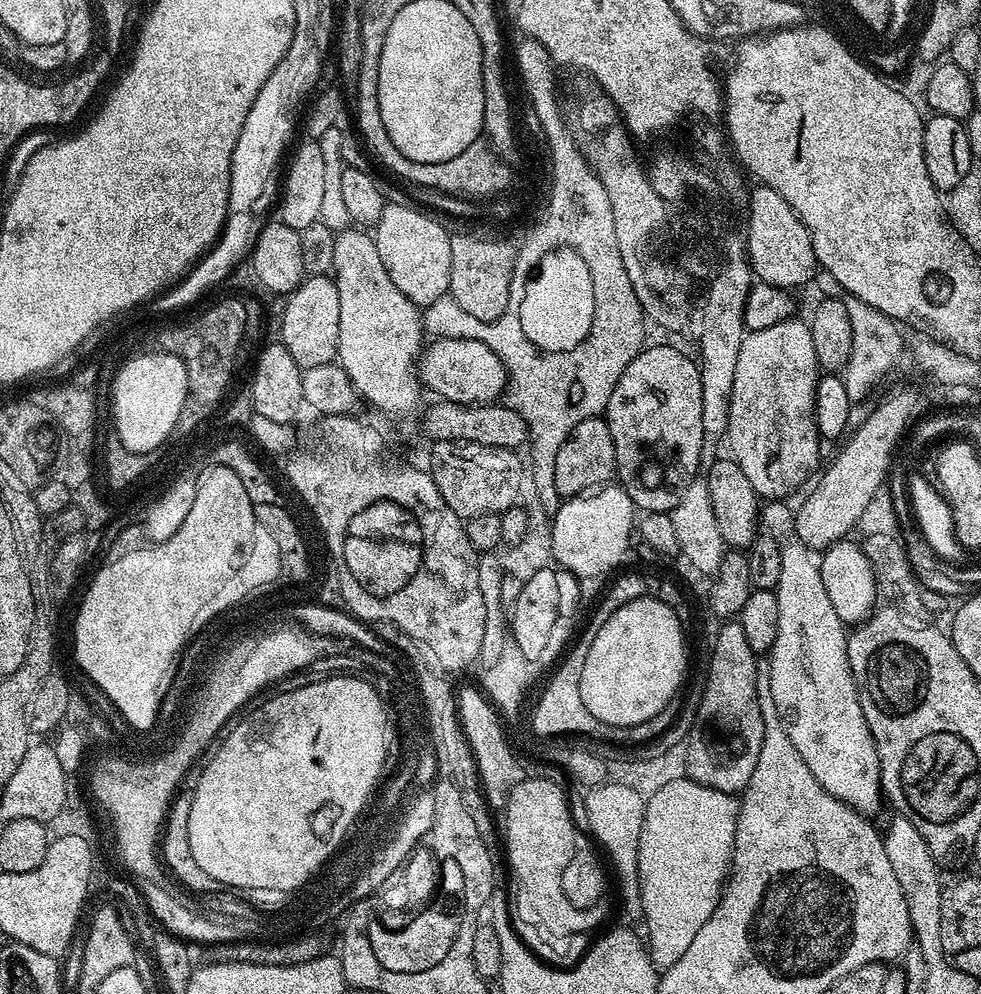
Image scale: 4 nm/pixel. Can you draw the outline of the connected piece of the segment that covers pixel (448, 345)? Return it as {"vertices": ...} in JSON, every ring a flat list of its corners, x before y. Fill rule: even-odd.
{"vertices":[[436,338,421,351,418,361,420,383,425,389,437,392,441,401,466,405,495,404,505,395,508,371,490,346,477,340]]}

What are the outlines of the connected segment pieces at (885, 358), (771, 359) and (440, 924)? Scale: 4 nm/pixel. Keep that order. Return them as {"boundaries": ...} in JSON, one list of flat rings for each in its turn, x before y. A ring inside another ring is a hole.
{"boundaries":[[[845,295,843,302,846,306,846,314,850,314,850,326,854,334,854,344,850,346,850,358,844,367,842,379,846,386,846,394,850,394,850,398,853,402,864,402,869,399,868,395,875,390,876,383,878,383,888,371,893,371,893,369,896,368,898,353,902,350,902,341,899,336,896,336,897,329,894,327,896,321,890,319,886,314,874,310,874,306,866,306,866,302,862,302,858,298,854,298,850,295]],[[798,318,783,320,782,322,778,323,775,326,767,327,765,330,760,330,758,332,748,332,747,335,745,335,744,340,741,342,741,350,738,352,738,362,735,367,735,373,734,373,733,392,732,396,729,398,729,422,728,422,728,431,726,435,726,444,728,448,729,446,732,447,732,452,730,452,731,459,736,461,736,465,739,466,739,468,742,470,742,474,746,474,746,478,750,478,750,486,754,486,756,495,764,500,787,499,788,495,790,495,798,486,802,485,809,478,810,474,813,471,814,471,813,474,817,471,816,466,820,460,820,444,822,445,822,438,817,430,816,417,814,412,814,402,816,401,817,382,820,377,820,367,817,362,817,355,814,352,814,342,813,338,810,335,808,324,805,321,800,322,798,320,799,320]],[[440,868,437,872,437,885,431,899,412,912,401,928,387,928,377,923,374,928,378,937,378,955,382,967,394,970,396,976,416,976,425,970,436,969,449,956,450,950,459,941,462,922,470,918,474,906,468,901,466,877,457,868]]]}

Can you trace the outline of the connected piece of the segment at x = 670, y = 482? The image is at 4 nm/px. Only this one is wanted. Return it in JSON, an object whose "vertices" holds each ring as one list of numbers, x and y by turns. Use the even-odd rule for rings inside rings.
{"vertices":[[676,346,645,347,622,370,606,419,614,438,619,486,641,513,671,513,684,487,701,471,702,382,697,361]]}

